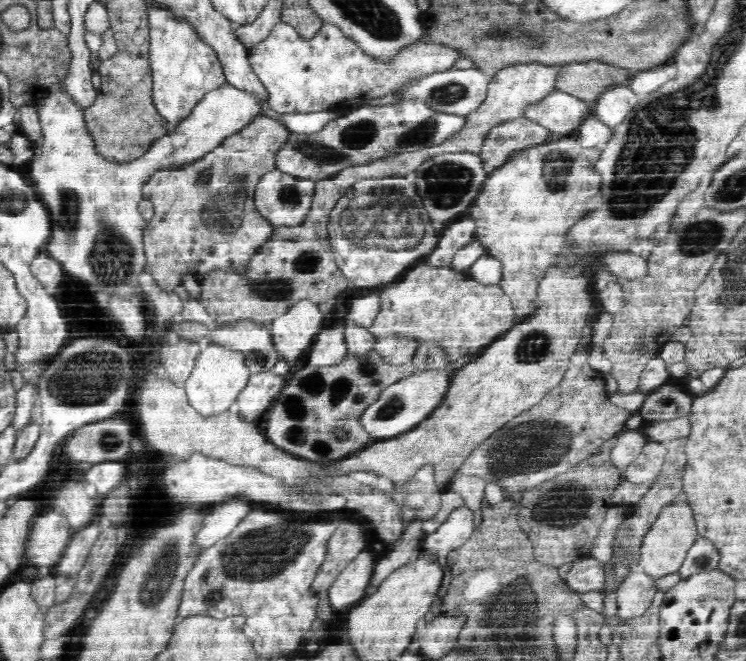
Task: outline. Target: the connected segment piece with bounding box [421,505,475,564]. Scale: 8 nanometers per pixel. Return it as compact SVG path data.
M466 505L458 506L432 534L424 538L421 548L437 552L440 562L446 564L446 554L462 546L472 536L474 528L473 510Z

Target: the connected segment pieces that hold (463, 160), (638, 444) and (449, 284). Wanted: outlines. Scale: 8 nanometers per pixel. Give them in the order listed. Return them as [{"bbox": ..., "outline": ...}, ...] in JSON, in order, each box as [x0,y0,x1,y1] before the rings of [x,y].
[{"bbox":[416,152,487,220],"outline":[[[445,152],[431,156],[418,166],[416,173],[416,193],[424,200],[424,208],[430,219],[452,220],[468,206],[472,206],[486,180],[487,172],[478,154],[472,152]]]},{"bbox":[609,429,648,470],"outline":[[[624,429],[615,436],[614,446],[609,452],[609,461],[614,467],[624,470],[640,454],[648,442],[641,429]]]},{"bbox":[369,264,516,361],"outline":[[[422,264],[405,274],[382,294],[380,312],[369,328],[375,337],[409,334],[421,342],[437,342],[454,361],[470,352],[480,352],[480,346],[490,344],[516,322],[512,301],[500,284],[478,283],[468,278],[466,271],[448,266]]]}]

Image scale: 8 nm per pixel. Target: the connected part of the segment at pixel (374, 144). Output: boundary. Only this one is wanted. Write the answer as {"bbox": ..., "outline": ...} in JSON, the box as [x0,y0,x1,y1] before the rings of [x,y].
{"bbox":[274,98,463,181],"outline":[[[421,98],[400,99],[395,104],[383,106],[365,105],[332,118],[318,132],[289,133],[286,142],[276,150],[274,162],[276,168],[286,174],[314,181],[332,176],[346,166],[370,162],[386,154],[400,154],[440,144],[450,134],[458,132],[462,122],[463,116],[434,110]]]}

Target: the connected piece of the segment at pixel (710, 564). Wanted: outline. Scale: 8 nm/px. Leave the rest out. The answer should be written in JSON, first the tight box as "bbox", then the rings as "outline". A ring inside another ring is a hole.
{"bbox":[678,536,720,578],"outline":[[[698,536],[692,546],[688,548],[684,562],[678,570],[681,578],[688,578],[690,574],[696,572],[706,572],[718,568],[720,553],[718,549],[710,542],[710,539]]]}

